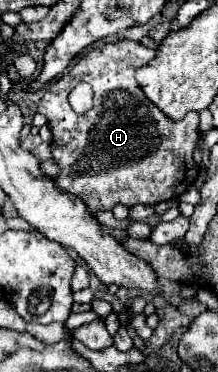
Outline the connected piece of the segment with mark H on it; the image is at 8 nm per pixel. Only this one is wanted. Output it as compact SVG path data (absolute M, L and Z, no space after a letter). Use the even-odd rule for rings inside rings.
M117 41L103 45L101 49L85 53L61 79L47 87L43 99L39 101L37 111L47 117L47 123L55 137L51 143L53 159L61 167L59 177L55 177L53 181L63 191L83 199L83 203L87 203L93 213L97 213L97 209L113 209L119 203L125 207L133 207L137 203L155 205L161 201L169 201L183 195L183 191L197 179L199 165L193 161L193 149L202 137L197 131L199 113L191 111L181 121L173 123L143 95L141 87L135 81L135 71L153 59L155 51L135 41ZM81 81L91 83L95 93L95 105L87 115L77 115L67 101L71 89Z

